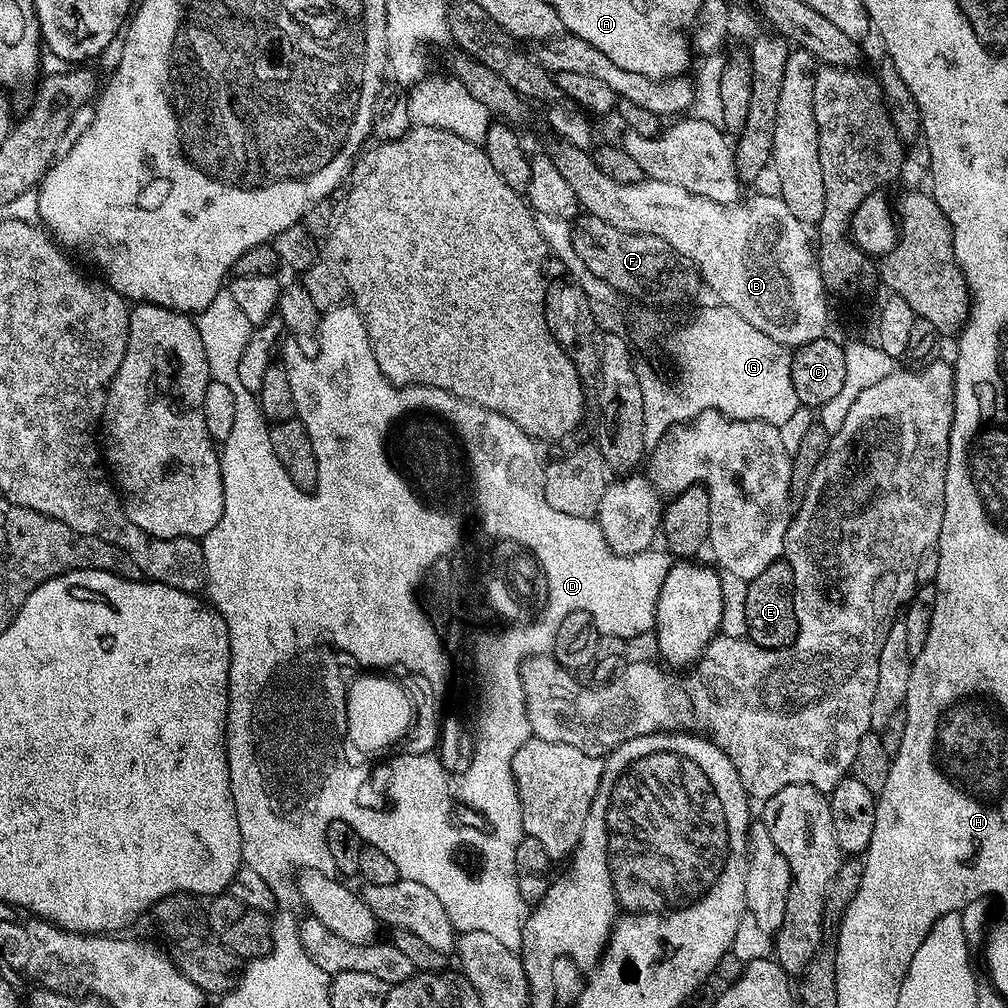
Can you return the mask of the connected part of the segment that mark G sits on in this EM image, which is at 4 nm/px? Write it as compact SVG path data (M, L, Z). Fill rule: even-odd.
M723 304L718 310L704 312L698 322L688 328L688 334L676 334L670 346L674 351L674 364L684 373L684 396L674 396L674 392L666 388L664 382L654 380L648 370L647 360L637 361L635 366L642 391L643 432L646 436L663 437L668 430L666 425L688 424L706 410L718 411L731 420L762 420L778 427L793 415L799 405L790 378L791 349L775 342L769 335L762 334L730 306ZM684 350L688 352L688 356L682 353Z

